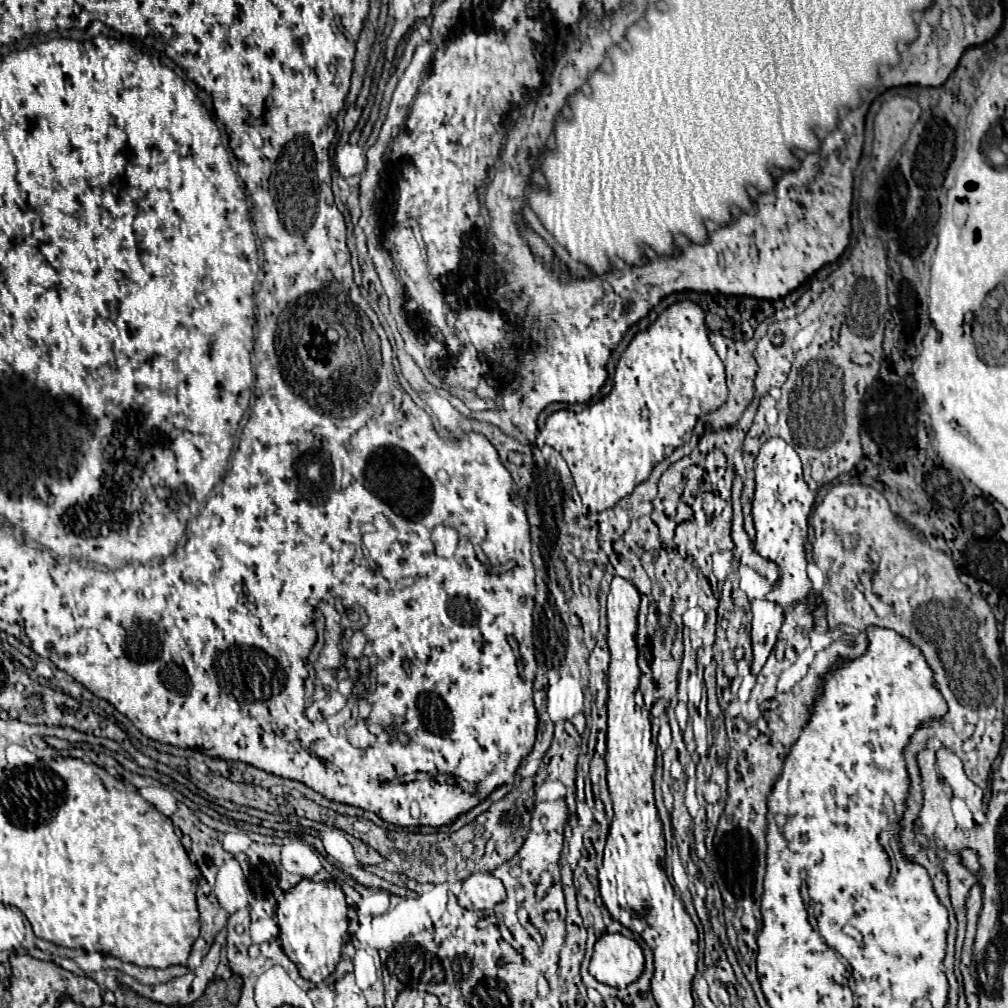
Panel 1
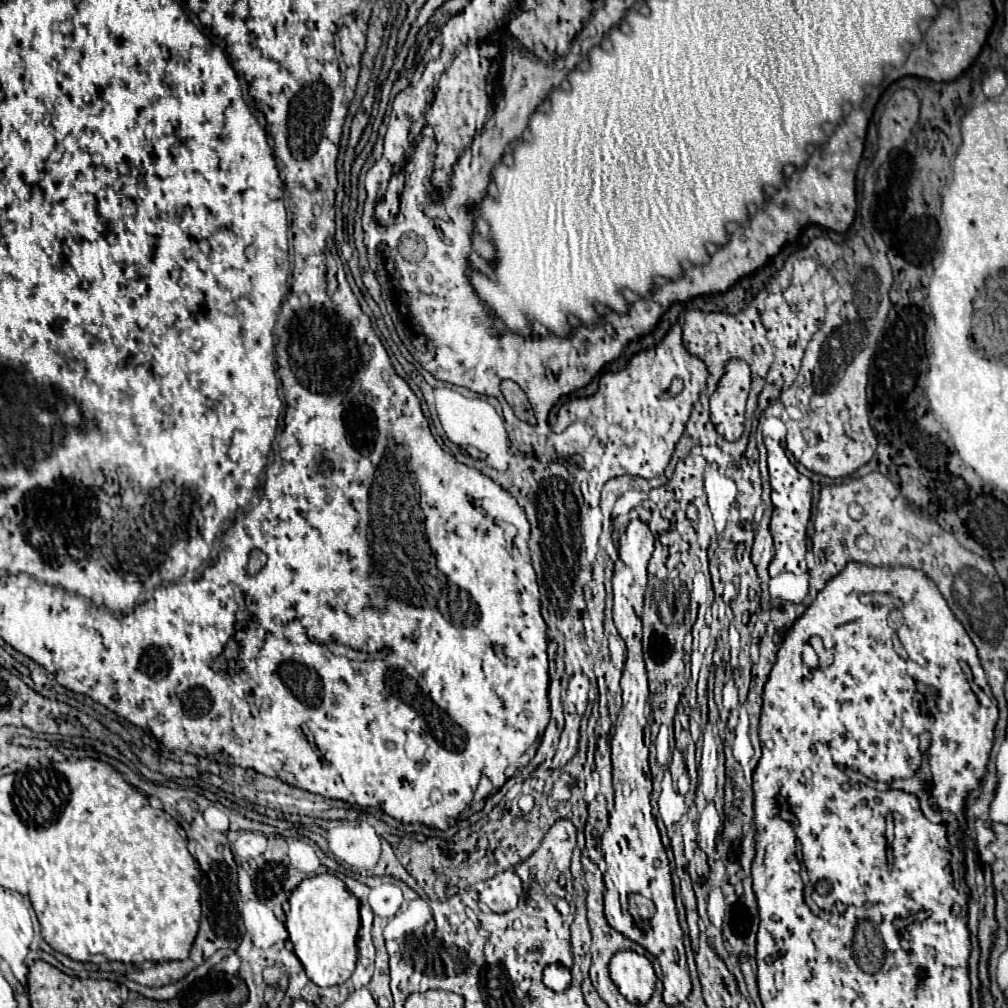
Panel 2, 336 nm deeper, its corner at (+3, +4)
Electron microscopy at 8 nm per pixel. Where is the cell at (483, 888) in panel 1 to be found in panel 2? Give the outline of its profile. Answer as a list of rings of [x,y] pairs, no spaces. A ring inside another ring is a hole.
[[[509,869],[497,873],[495,877],[483,883],[483,889],[479,893],[479,903],[485,903],[493,913],[505,913],[517,907],[521,893],[523,893],[521,879]]]

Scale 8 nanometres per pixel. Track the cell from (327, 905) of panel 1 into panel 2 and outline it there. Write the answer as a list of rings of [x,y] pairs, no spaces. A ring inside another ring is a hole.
[[[329,873],[315,875],[309,879],[303,879],[291,893],[289,897],[289,909],[287,909],[287,919],[285,927],[289,931],[289,939],[293,943],[293,951],[303,963],[303,969],[307,977],[319,985],[319,987],[331,987],[331,985],[341,985],[345,983],[351,973],[355,971],[355,961],[357,961],[357,931],[359,931],[359,901],[353,897],[347,889],[345,883]]]

